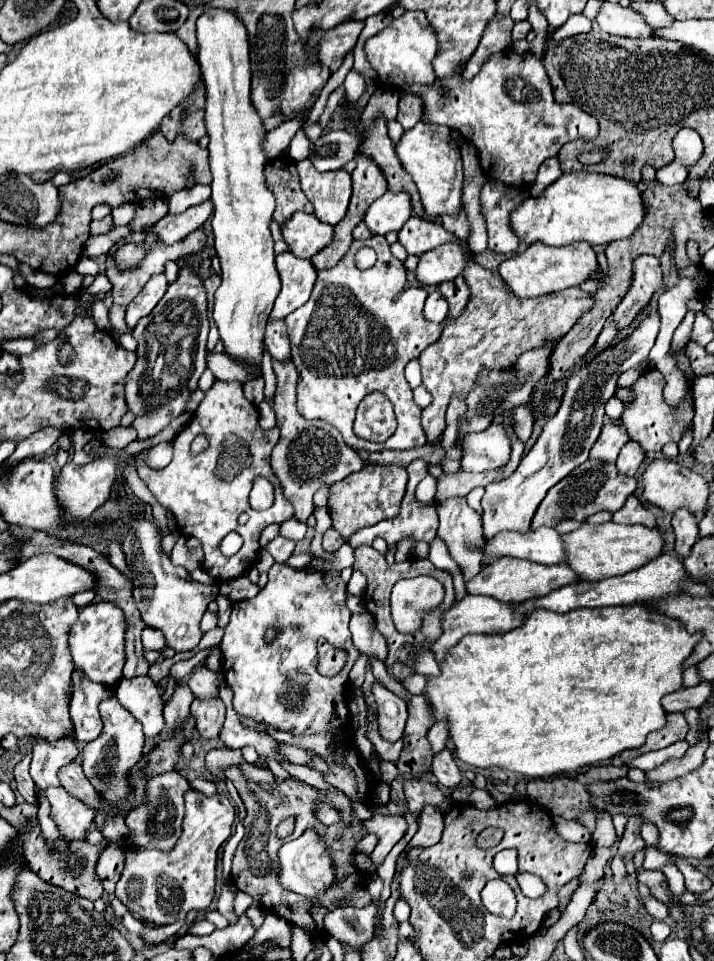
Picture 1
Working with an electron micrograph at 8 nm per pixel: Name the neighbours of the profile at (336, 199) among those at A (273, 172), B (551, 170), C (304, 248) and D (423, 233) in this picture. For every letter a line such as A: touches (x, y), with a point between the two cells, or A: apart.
A: touches (302, 188)
B: apart
C: touches (323, 221)
D: apart

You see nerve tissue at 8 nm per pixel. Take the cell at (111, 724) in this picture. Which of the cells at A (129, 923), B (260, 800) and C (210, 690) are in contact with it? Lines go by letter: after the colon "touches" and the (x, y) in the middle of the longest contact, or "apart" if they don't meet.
A: apart
B: apart
C: apart

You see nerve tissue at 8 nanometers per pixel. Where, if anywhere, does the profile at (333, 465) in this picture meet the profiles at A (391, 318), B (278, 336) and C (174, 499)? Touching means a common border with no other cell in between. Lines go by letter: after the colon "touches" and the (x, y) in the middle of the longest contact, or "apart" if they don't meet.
A: touches (317, 418)
B: touches (281, 361)
C: touches (276, 476)

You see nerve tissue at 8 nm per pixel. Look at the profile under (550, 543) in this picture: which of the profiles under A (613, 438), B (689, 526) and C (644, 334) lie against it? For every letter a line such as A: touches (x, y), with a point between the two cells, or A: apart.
A: apart
B: apart
C: touches (507, 530)

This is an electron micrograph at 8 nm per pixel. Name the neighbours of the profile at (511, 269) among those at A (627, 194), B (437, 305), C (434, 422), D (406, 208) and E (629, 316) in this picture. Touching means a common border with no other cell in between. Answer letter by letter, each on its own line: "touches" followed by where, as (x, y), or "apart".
A: touches (559, 245)
B: apart
C: touches (530, 297)
D: apart
E: apart

